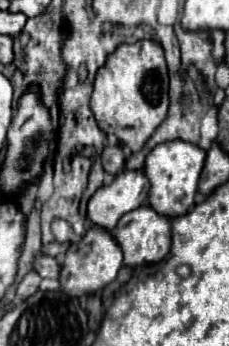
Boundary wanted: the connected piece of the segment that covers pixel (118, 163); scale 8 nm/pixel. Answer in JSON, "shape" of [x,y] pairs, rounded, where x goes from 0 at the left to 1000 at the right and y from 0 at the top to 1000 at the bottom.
{"shape":[[[463,419],[445,436],[445,477],[472,500],[515,500],[541,488],[541,431],[533,419]]]}

